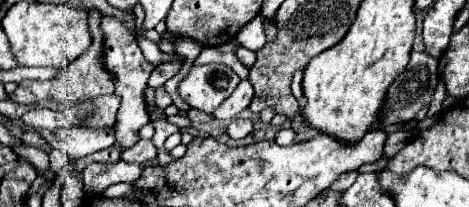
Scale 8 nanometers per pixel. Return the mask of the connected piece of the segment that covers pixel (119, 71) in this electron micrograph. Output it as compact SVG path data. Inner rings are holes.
M104 17L102 29L104 29L104 63L108 65L108 71L112 73L114 81L116 81L116 95L120 97L120 109L118 109L116 123L114 123L114 131L116 131L114 145L120 145L120 151L126 151L132 145L136 145L136 141L140 139L138 131L146 123L150 123L146 101L144 101L144 89L148 87L148 77L156 65L152 65L144 59L136 39L130 35L130 31L118 19Z

